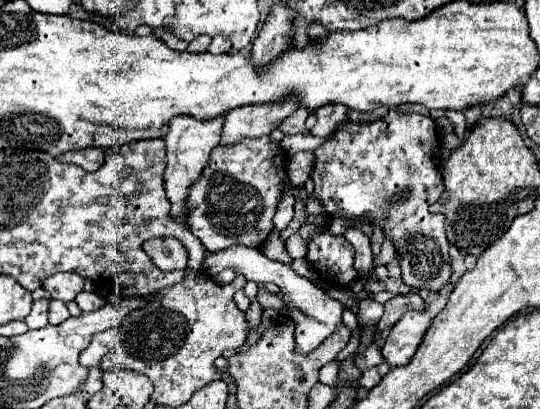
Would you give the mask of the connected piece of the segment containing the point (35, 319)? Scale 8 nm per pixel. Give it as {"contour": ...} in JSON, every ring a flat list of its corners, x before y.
{"contour":[[48,299,34,301,32,311,30,311,30,315,26,317,26,325,36,325,36,329,46,327,46,323,48,323,48,303,50,303]]}

